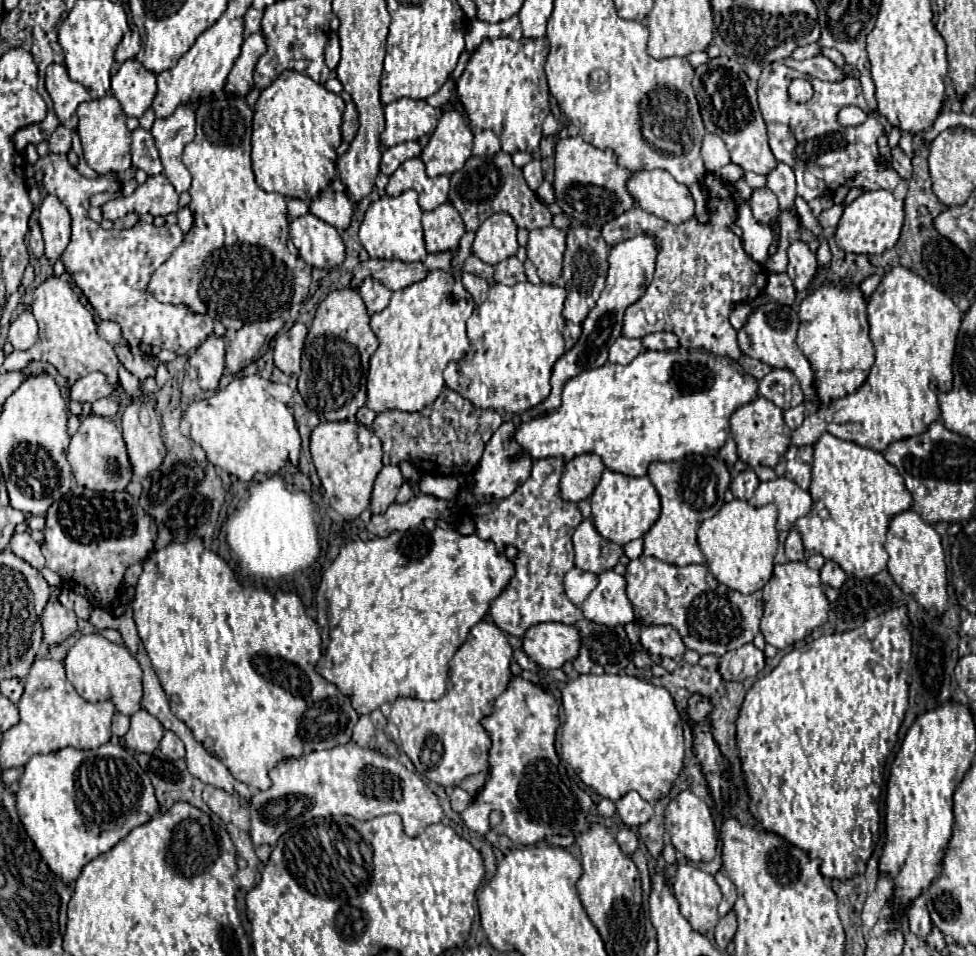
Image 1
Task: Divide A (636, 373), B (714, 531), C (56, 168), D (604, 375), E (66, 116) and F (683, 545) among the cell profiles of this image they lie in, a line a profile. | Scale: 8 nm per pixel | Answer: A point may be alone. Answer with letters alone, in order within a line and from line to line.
A D
B
C
E
F

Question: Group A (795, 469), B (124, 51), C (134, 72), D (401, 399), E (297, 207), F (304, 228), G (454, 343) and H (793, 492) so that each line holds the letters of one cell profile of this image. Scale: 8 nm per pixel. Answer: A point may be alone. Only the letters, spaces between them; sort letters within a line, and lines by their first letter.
A
B
C
D G
E
F
H

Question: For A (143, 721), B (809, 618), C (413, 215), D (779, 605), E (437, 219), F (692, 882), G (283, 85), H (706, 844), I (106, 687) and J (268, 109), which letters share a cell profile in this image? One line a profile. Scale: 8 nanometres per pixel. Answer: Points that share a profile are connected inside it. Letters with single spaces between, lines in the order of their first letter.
A
B D
C
E
F
G J
H
I

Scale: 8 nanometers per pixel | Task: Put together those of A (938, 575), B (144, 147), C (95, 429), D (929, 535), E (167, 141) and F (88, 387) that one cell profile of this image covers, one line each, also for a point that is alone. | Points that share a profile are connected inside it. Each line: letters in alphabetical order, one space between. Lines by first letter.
A D
B
C
E
F

